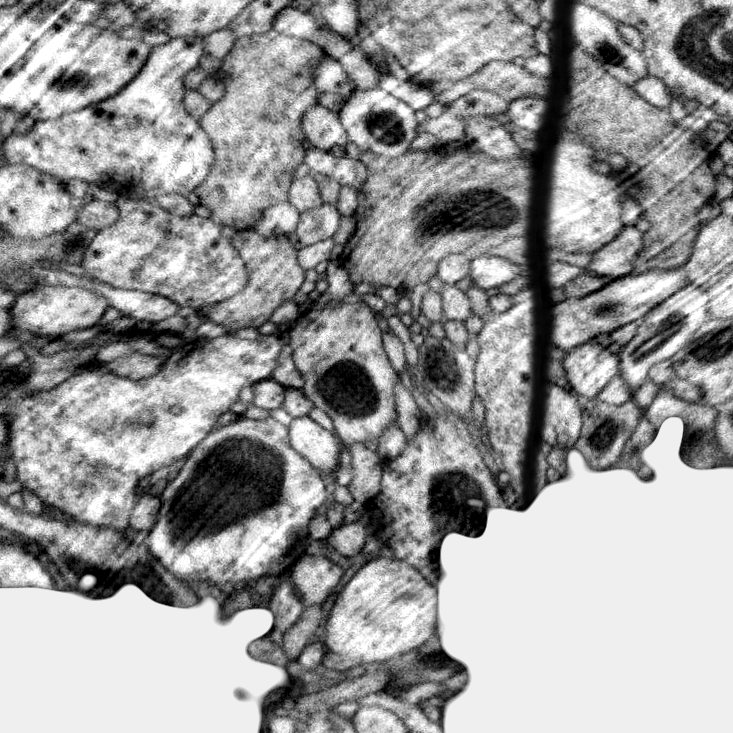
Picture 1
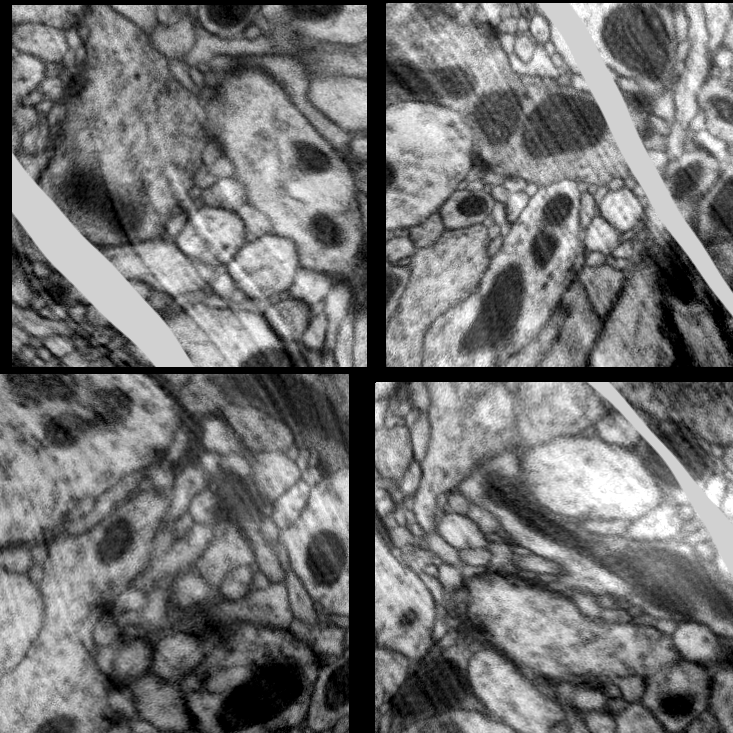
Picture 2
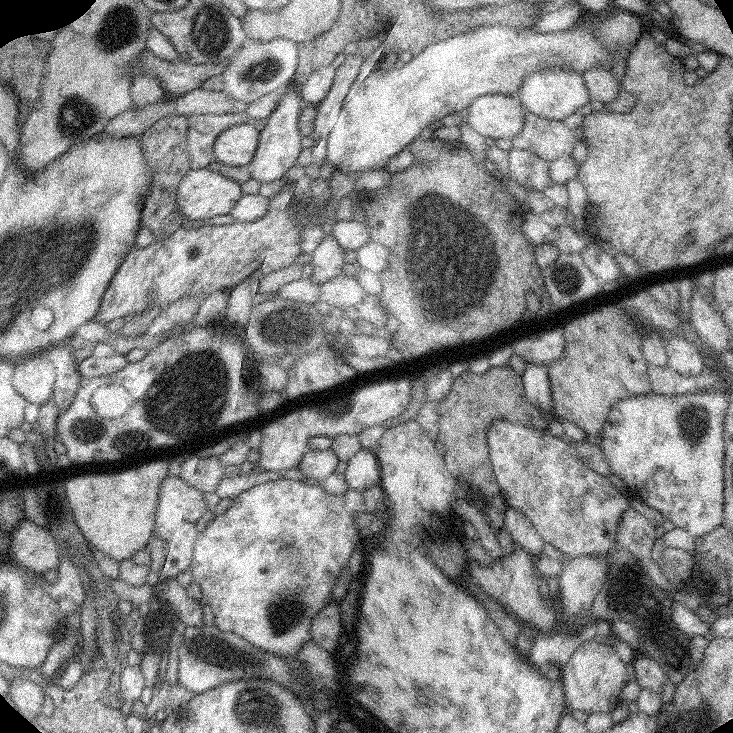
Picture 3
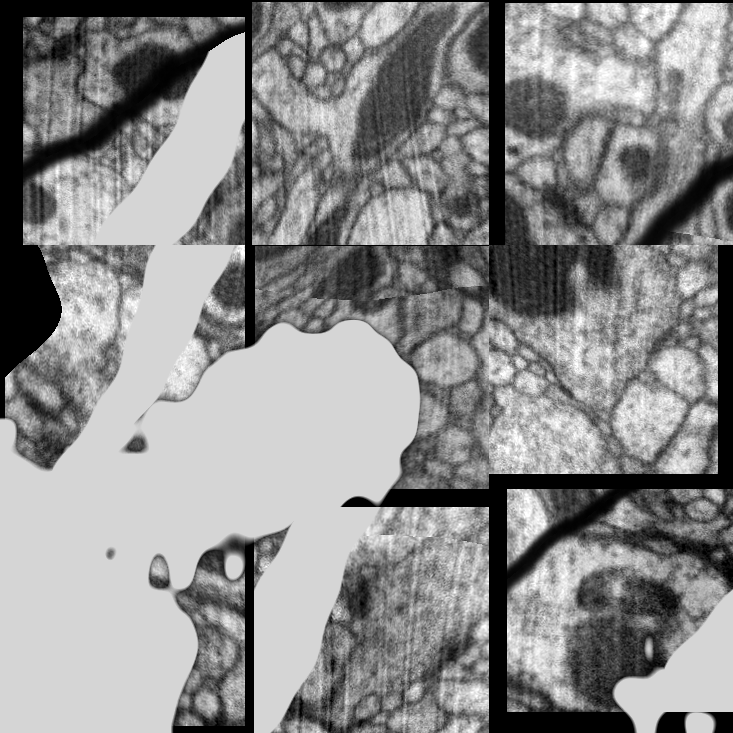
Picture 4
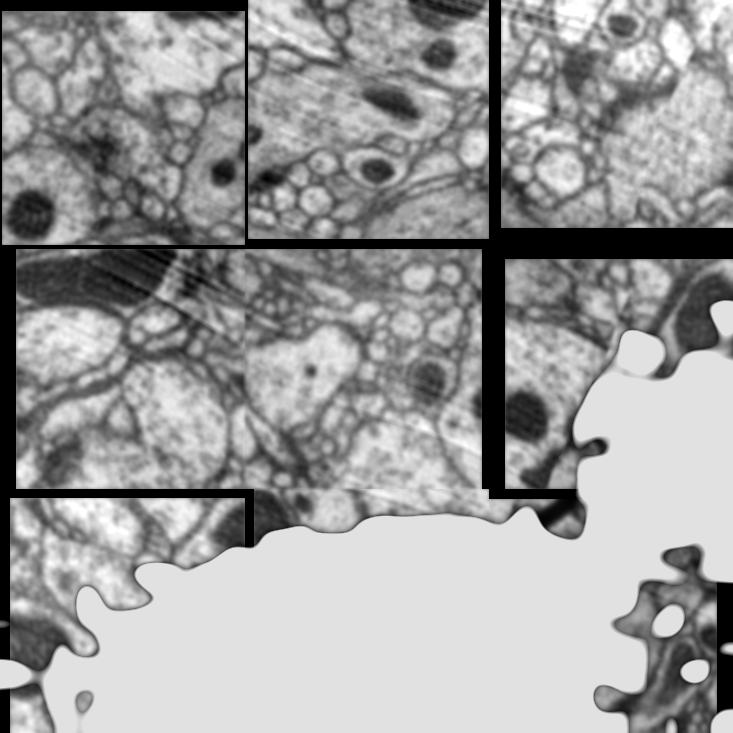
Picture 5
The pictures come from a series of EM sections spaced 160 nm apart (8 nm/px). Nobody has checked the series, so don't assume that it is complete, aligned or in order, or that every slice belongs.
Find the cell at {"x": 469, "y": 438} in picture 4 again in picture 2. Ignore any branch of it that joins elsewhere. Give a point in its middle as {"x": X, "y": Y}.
{"x": 227, "y": 193}

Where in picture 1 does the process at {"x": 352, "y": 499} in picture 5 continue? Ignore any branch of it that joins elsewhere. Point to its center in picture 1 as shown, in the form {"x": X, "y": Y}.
{"x": 321, "y": 447}

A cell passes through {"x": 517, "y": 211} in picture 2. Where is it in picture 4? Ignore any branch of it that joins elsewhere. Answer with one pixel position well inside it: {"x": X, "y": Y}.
{"x": 137, "y": 170}

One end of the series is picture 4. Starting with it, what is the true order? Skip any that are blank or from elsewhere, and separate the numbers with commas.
4, 2, 3, 1, 5

